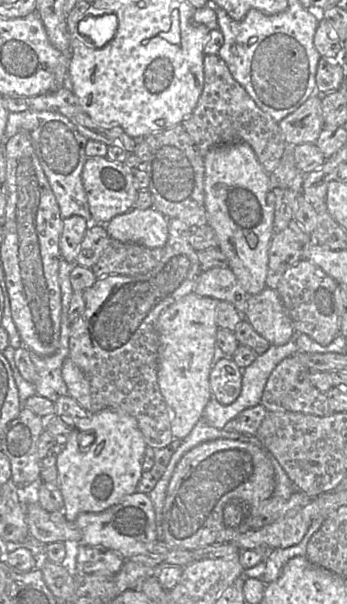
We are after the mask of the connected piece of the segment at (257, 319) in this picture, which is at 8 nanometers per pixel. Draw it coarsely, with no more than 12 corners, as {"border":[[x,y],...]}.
{"border":[[278,293],[248,297],[243,316],[270,345],[296,333]]}

